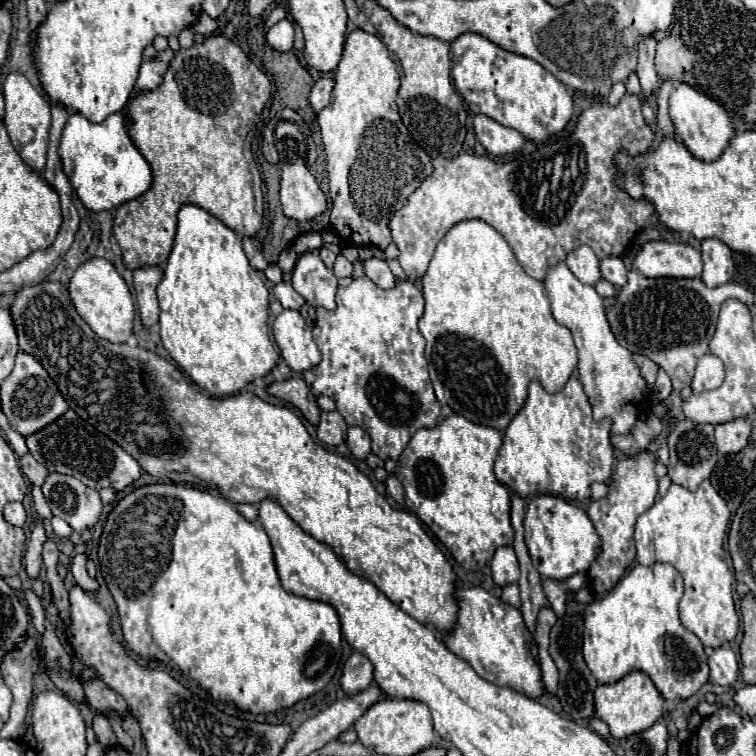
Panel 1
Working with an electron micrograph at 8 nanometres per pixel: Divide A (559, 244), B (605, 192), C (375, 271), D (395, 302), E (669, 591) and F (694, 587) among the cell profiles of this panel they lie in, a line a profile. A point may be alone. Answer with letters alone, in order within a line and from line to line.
A B
C
D
E
F

